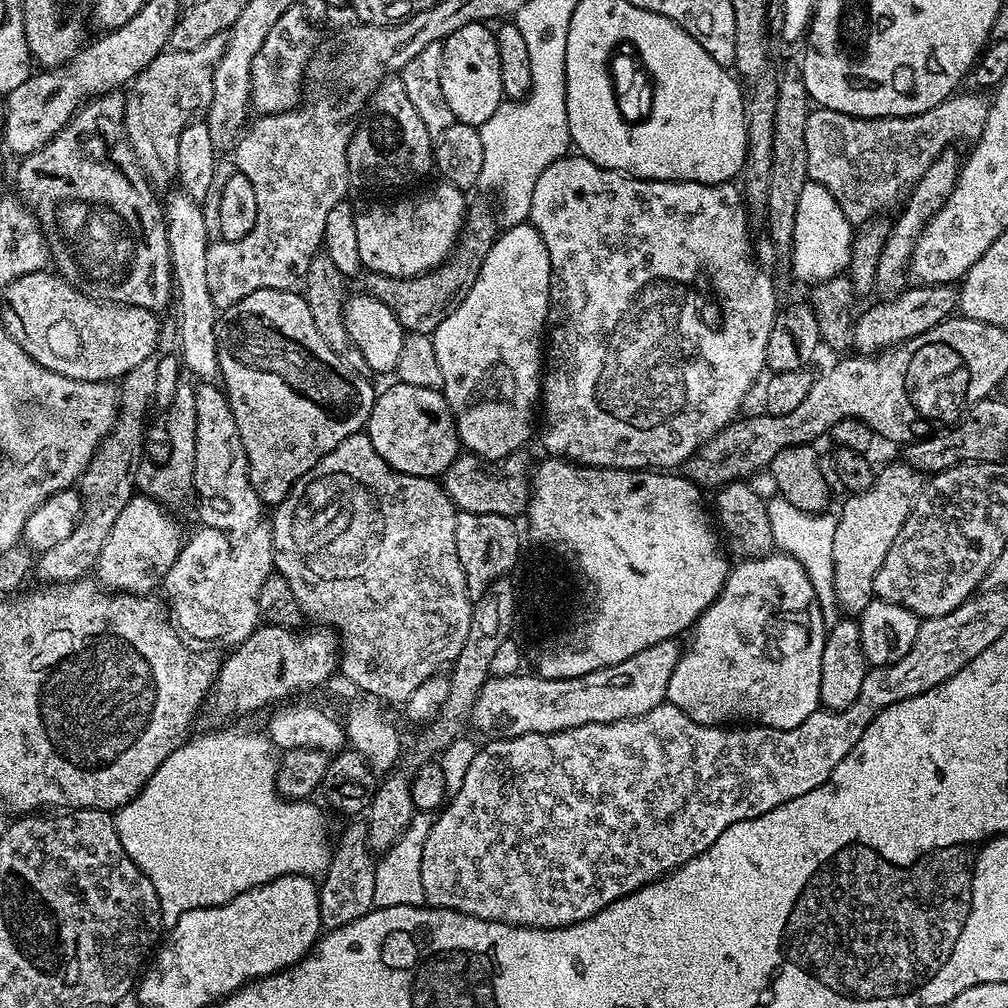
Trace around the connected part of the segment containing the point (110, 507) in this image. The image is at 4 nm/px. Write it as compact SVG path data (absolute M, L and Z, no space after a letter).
M161 323L160 341L155 356L146 358L142 366L134 366L134 370L127 372L119 381L120 413L116 415L116 425L100 444L100 451L78 481L78 491L82 497L80 520L74 530L70 530L67 538L58 542L58 546L39 553L34 564L34 576L40 579L37 581L71 584L73 580L87 577L95 569L102 554L102 546L106 546L106 538L114 527L114 521L118 519L118 514L122 514L126 502L130 502L130 498L137 495L138 466L146 458L144 419L148 416L148 407L152 400L167 401L175 392L178 383L176 371L181 371L182 368L181 361L176 357L179 351L180 335L176 333L175 323Z

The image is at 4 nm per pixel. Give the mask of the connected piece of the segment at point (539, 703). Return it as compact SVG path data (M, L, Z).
M675 639L663 640L614 666L578 678L542 678L535 674L492 676L482 686L472 710L476 728L488 738L550 734L587 724L609 724L641 716L665 703L670 674L682 651Z

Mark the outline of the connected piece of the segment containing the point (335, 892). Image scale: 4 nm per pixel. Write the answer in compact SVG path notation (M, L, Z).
M364 822L349 824L352 825L345 830L340 845L337 848L335 845L328 868L323 872L318 884L320 923L328 930L350 926L350 922L358 922L358 918L371 912L374 907L375 868L378 860L368 846L368 826Z

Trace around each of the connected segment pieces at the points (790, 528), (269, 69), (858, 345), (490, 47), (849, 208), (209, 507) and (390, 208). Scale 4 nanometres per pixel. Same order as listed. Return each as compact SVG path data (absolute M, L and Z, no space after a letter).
M775 495L767 501L770 529L773 545L787 556L793 556L806 570L810 578L810 586L814 586L814 594L825 614L837 611L836 595L834 594L834 530L836 516L824 512L807 512L798 510L794 502L785 496Z
M300 6L286 10L286 14L270 26L270 34L266 34L266 42L262 42L262 50L254 58L252 67L251 107L255 111L257 108L260 116L291 112L301 103L300 87L303 84L305 87L306 69L317 51L316 32L317 29L308 21Z
M921 284L905 287L904 291L884 298L881 304L868 308L855 317L852 325L851 347L860 354L879 354L898 344L905 344L918 334L926 334L934 326L949 319L957 311L958 292L951 284Z
M487 23L467 24L454 34L450 34L442 41L442 95L446 97L446 103L452 111L453 121L469 124L479 128L481 124L487 124L493 118L492 115L500 108L500 103L505 103L506 97L502 90L502 70L498 67L498 42L495 31Z
M967 91L951 97L952 112L948 112L947 103L942 103L917 116L862 118L842 114L838 110L813 107L806 118L806 166L809 181L820 183L834 196L834 200L853 226L867 224L877 214L883 213L880 212L883 208L896 203L899 205L922 178L922 174L930 170L930 162L934 162L943 152L953 147L952 140L974 142L980 137L982 126L986 126L990 100L979 91Z
M204 382L196 388L196 441L194 442L194 474L192 487L194 500L200 503L200 521L205 528L213 528L227 534L245 534L261 523L262 505L254 486L250 486L248 459L242 446L242 438L238 434L238 422L234 422L234 414L228 405L225 391L212 382Z
M447 182L439 183L429 192L404 196L389 204L372 204L365 212L357 211L358 258L368 272L420 276L448 259L460 237L470 204L464 201L465 189Z

